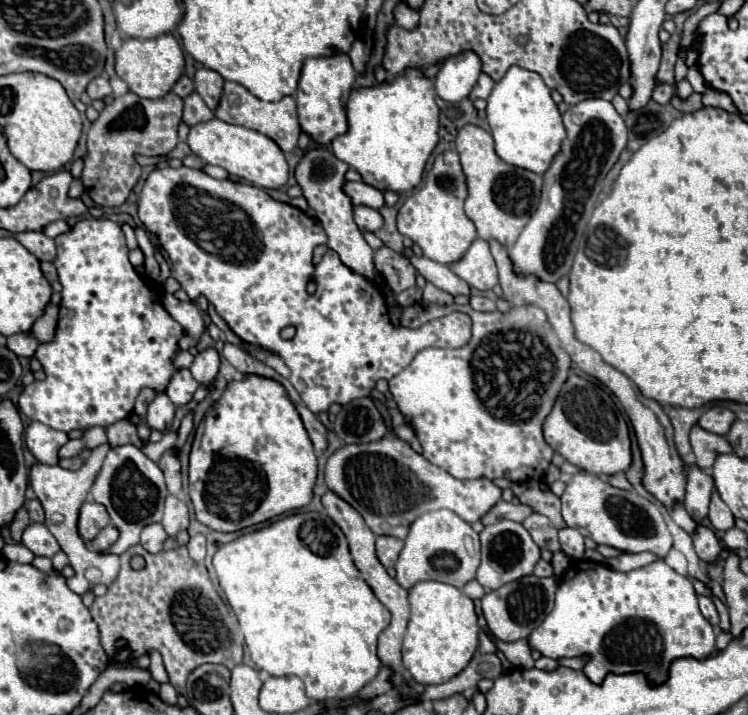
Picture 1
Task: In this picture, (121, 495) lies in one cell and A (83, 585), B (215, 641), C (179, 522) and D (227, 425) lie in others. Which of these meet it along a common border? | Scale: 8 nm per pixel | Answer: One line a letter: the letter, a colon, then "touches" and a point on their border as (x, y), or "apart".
A: touches (100, 468)
B: touches (129, 548)
C: touches (163, 507)
D: apart

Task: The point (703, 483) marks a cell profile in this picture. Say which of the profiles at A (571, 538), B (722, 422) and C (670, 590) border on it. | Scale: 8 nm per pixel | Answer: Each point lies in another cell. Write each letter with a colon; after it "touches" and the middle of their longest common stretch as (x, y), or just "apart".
A: apart
B: apart
C: apart

